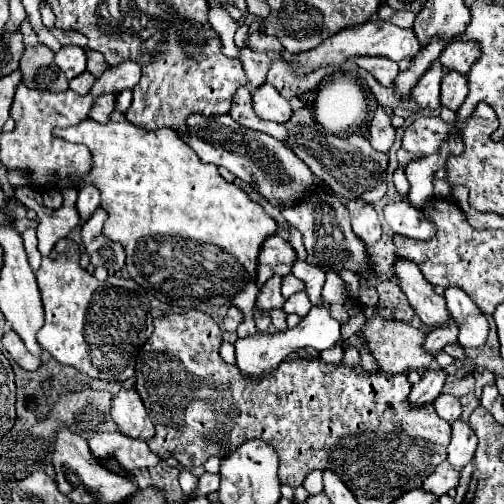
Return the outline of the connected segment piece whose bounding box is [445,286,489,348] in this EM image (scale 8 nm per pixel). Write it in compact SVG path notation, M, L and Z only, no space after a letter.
M457 286L445 288L445 302L451 318L459 320L459 344L463 348L479 348L485 344L489 324L473 300Z

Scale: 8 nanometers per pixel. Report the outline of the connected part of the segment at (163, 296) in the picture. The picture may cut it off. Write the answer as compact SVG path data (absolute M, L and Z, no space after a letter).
M115 110L109 124L97 124L89 118L77 126L63 128L57 136L85 144L91 150L93 168L89 176L75 186L81 188L85 182L93 182L99 188L101 208L109 212L103 232L107 238L125 246L129 276L167 306L183 310L195 310L201 304L237 306L245 316L237 336L255 336L257 326L253 320L253 308L257 294L261 292L257 286L257 258L263 242L277 234L277 222L263 210L263 206L253 202L247 192L233 182L223 180L217 166L201 162L201 158L171 128L143 130Z

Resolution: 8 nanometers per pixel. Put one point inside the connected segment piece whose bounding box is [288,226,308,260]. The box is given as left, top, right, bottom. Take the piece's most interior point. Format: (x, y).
(295, 240)

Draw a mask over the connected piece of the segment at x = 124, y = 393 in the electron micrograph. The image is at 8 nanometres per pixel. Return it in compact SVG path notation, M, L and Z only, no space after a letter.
M135 384L123 386L121 392L113 398L111 418L115 420L121 434L125 436L149 440L155 434L155 426L149 420L149 414L141 402L141 396L135 390Z

